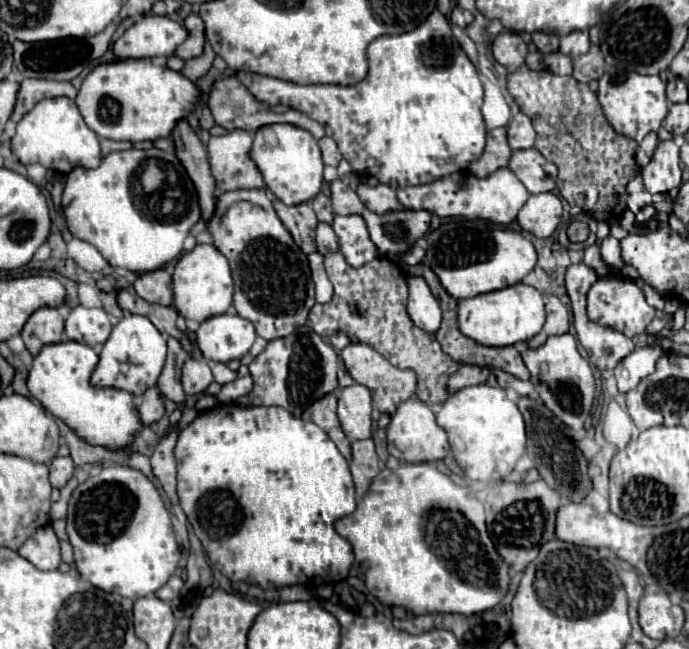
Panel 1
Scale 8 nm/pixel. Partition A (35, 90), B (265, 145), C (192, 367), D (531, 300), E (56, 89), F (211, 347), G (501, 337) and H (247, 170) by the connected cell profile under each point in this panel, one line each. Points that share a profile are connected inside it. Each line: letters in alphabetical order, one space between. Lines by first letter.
A E
B
C
D G
F
H

